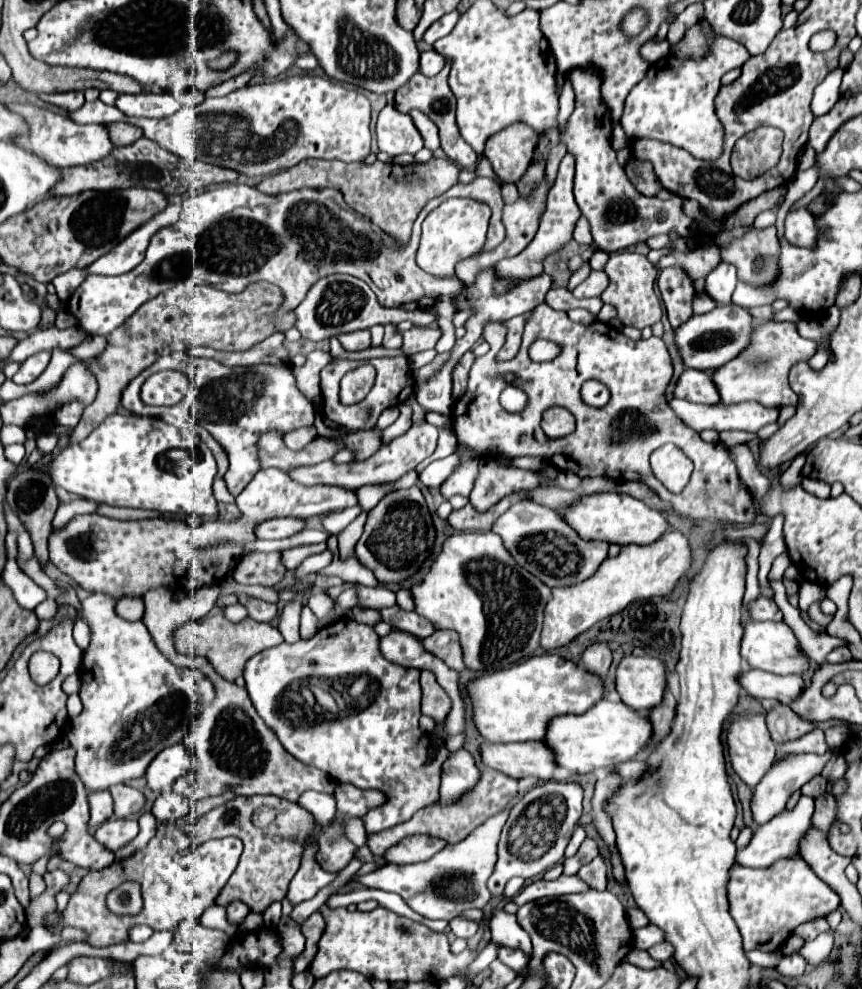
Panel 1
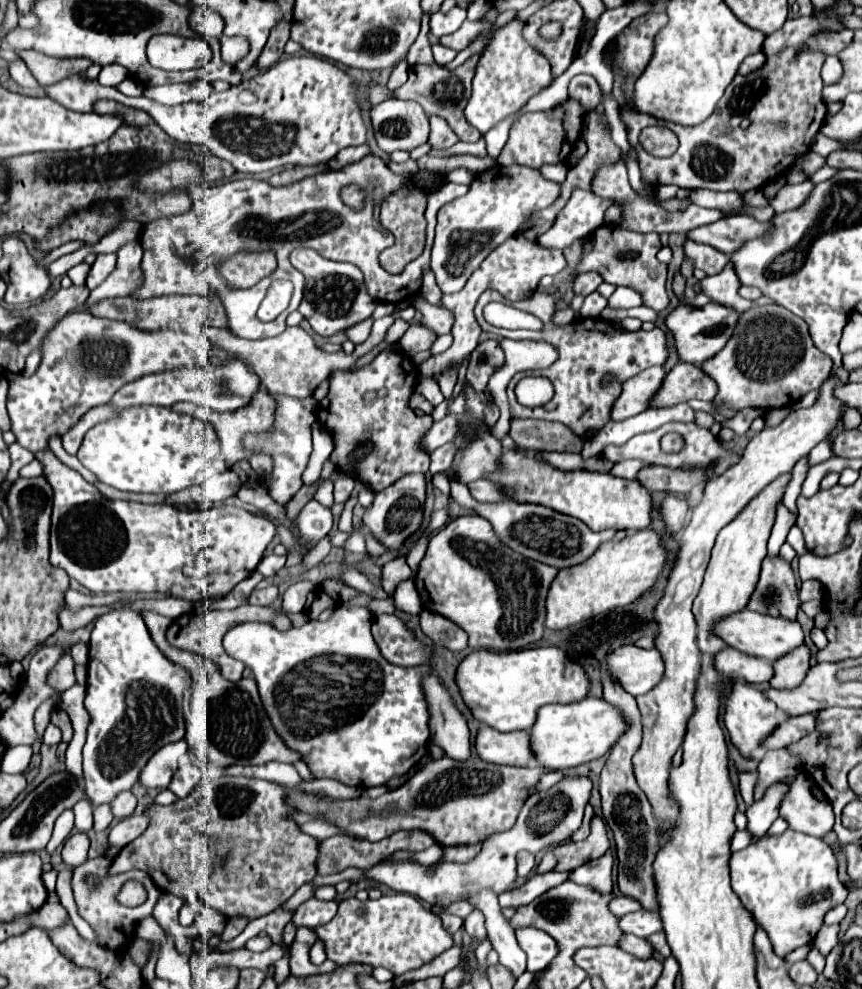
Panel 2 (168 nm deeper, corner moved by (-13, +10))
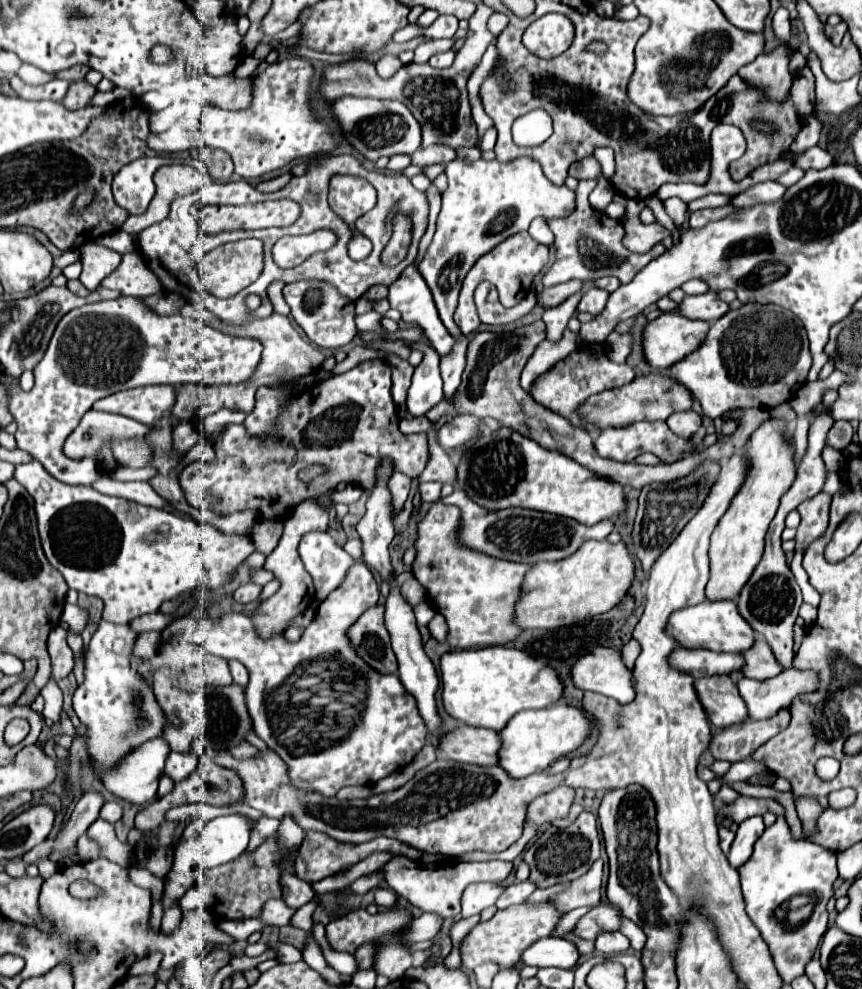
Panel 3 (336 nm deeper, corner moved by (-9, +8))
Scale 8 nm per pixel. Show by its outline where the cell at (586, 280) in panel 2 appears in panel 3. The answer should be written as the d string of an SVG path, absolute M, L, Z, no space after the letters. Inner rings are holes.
M566 281L566 283L560 283L560 285L554 285L554 287L544 287L536 299L538 299L538 305L542 305L544 309L552 309L556 305L560 305L564 299L568 299L570 295L574 295L576 291L580 291L584 287L582 281Z

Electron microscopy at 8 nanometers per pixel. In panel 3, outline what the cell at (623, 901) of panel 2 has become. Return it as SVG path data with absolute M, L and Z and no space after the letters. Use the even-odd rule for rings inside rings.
M574 909L574 911L570 911L570 913L566 913L562 919L560 919L560 923L556 925L556 929L550 933L552 937L562 937L562 935L566 935L568 931L572 931L572 927L576 925L576 921L586 913L588 909Z

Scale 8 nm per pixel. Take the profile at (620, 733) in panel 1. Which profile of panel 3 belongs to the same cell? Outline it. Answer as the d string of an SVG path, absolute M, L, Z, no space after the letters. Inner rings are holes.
M554 703L538 711L520 711L498 733L502 739L502 747L498 749L498 767L502 767L514 779L528 777L536 771L546 771L556 759L566 757L570 751L580 747L588 731L590 719L584 715L584 711L566 703Z

